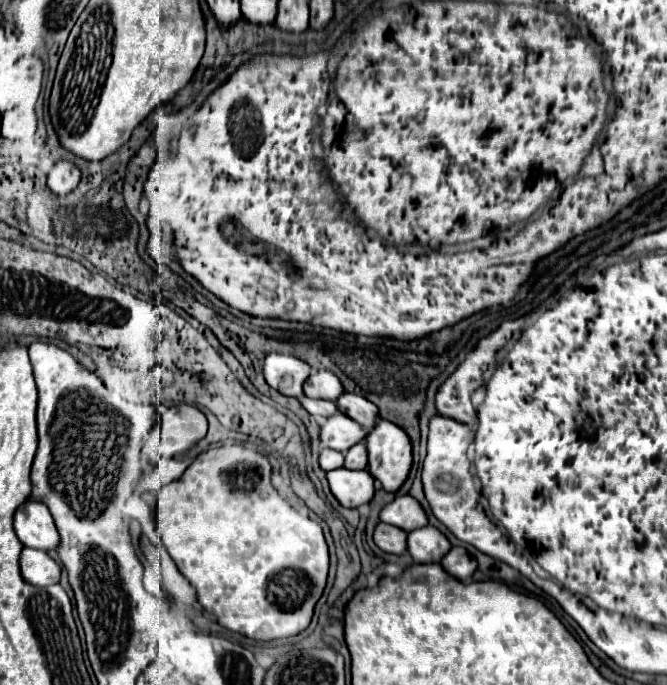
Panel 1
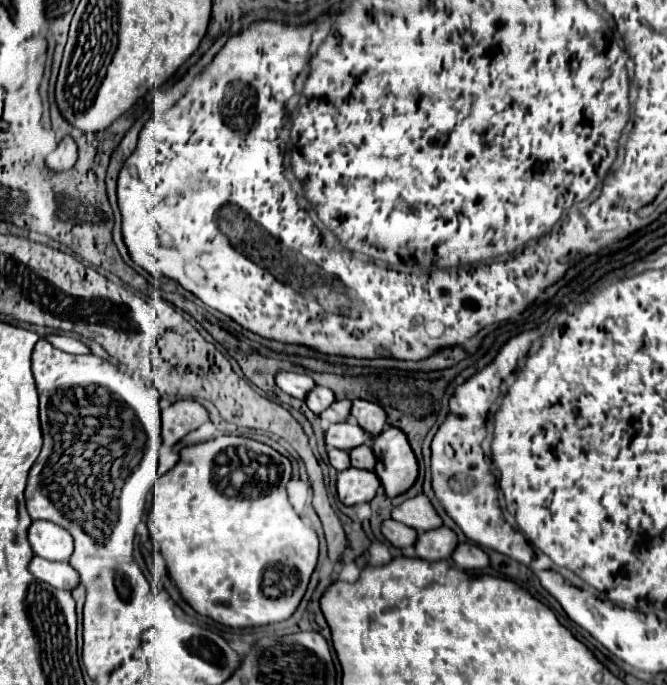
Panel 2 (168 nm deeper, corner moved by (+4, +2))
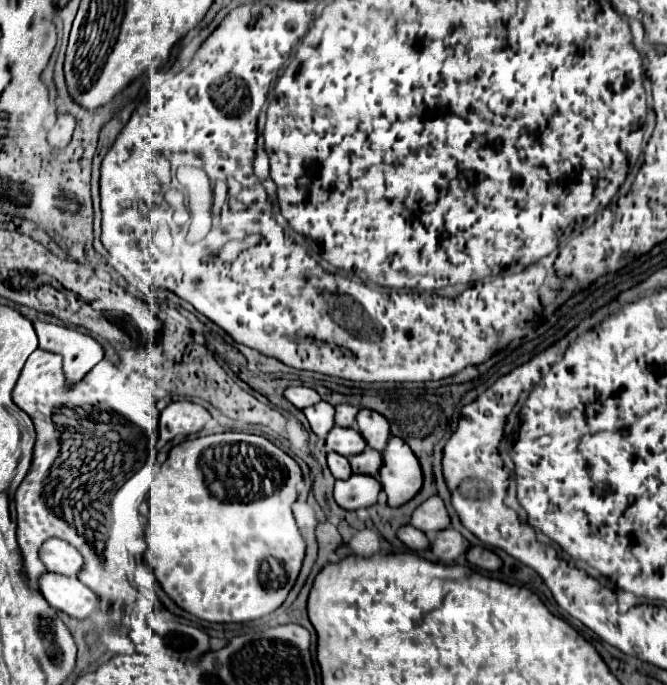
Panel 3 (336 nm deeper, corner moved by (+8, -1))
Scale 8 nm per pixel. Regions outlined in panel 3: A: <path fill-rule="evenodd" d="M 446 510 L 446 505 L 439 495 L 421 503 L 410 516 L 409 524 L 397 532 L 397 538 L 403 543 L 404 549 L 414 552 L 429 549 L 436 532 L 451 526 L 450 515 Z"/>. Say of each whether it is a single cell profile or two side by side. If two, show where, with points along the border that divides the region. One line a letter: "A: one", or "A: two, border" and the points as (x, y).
A: two, border (408, 524), (419, 528), (431, 537)

